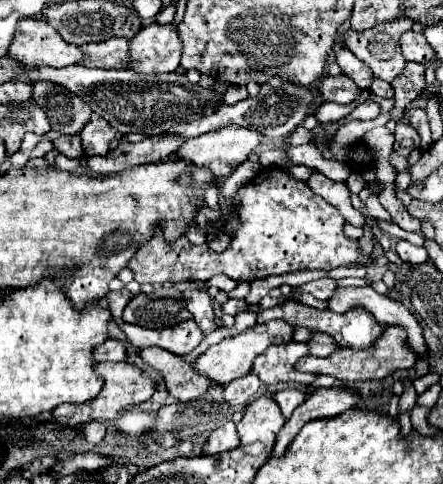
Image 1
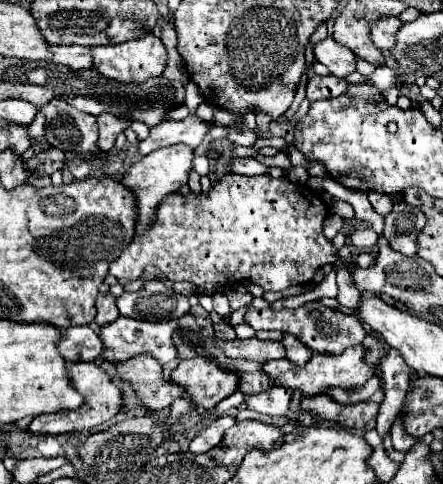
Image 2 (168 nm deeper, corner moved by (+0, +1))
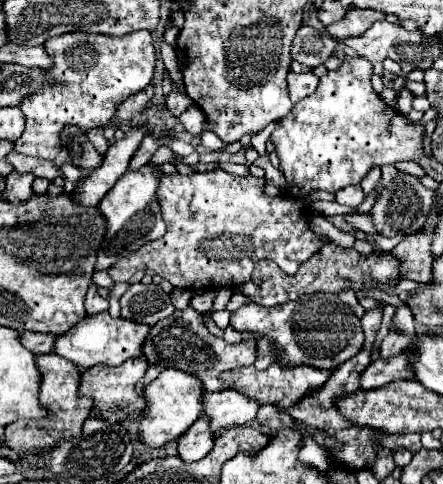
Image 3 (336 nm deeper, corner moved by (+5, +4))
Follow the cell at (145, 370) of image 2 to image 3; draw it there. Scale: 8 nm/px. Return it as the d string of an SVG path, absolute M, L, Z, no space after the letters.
M132 358L126 360L120 366L96 366L90 370L82 372L82 380L80 380L80 394L82 396L92 396L94 398L94 412L108 420L110 424L120 422L122 418L134 416L138 412L142 412L146 408L146 396L136 394L136 382L146 374L148 362L144 358Z

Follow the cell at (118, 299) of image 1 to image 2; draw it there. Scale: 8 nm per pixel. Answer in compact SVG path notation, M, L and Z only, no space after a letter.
M111 293L99 295L97 301L95 301L95 309L97 309L97 315L95 315L95 323L97 325L111 323L111 321L115 321L119 317L119 311L117 311L117 305L115 305L115 297Z

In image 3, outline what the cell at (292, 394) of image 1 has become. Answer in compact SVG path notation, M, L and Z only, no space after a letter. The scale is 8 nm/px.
M234 388L204 394L204 414L212 420L212 432L222 432L232 426L244 426L256 418L260 402Z

